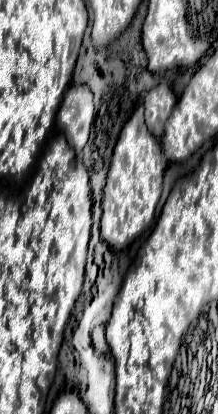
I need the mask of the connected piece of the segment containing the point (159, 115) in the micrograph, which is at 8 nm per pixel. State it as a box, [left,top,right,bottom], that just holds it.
[143,85,175,139]

